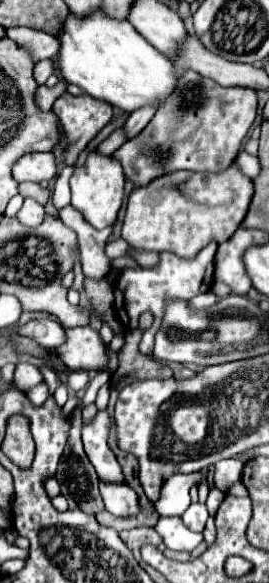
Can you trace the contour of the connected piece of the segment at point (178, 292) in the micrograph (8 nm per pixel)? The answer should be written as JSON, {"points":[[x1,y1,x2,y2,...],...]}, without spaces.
{"points":[[162,252,160,254,160,262,154,266,154,268,124,268,120,274,118,274,118,280,114,284,114,310,118,314,118,318,122,320,122,324,132,330,132,328,138,328,138,316,142,312,152,312,154,314,154,326,150,326,148,330,142,332,142,340,140,340,140,352,142,354,152,354,152,346,154,346,154,334,158,332,160,328,160,322,162,322,162,312,164,312,164,304,166,300,172,300,172,298,180,298,180,300,188,300,192,298,194,294,198,294,198,288,200,288,200,276,192,270,190,262,170,254,170,252]]}

